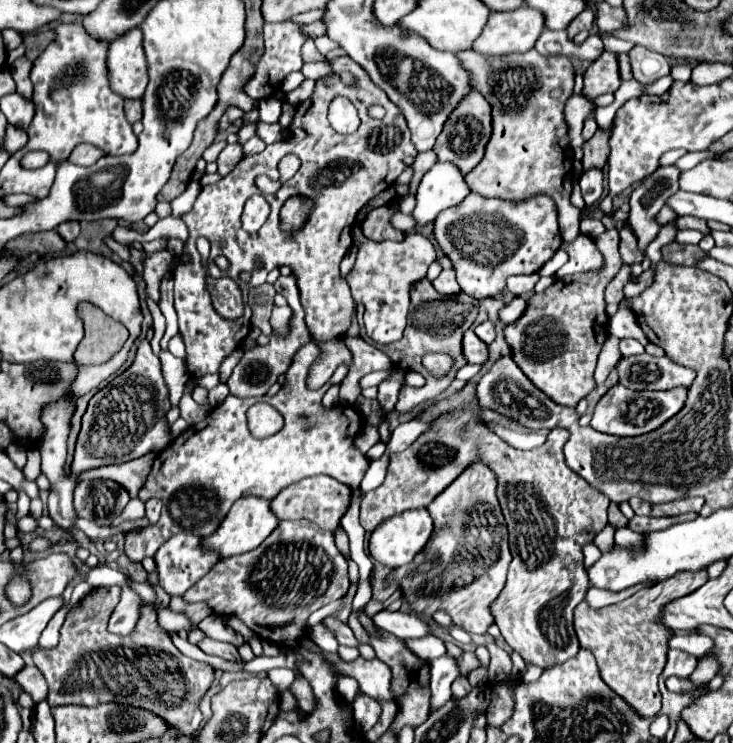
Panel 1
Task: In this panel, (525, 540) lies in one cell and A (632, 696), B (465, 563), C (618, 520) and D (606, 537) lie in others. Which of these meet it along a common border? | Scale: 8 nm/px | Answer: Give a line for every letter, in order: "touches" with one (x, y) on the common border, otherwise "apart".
A: touches (573, 624)
B: touches (508, 544)
C: touches (606, 511)
D: touches (599, 532)

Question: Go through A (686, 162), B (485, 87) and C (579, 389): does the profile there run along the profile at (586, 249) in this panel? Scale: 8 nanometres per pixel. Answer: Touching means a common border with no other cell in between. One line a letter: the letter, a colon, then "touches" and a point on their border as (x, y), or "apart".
A: apart
B: touches (571, 241)
C: touches (589, 271)

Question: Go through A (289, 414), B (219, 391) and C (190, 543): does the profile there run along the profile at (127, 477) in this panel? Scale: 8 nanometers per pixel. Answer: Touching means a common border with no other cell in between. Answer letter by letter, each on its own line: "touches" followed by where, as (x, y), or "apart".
A: touches (147, 475)
B: apart
C: apart

